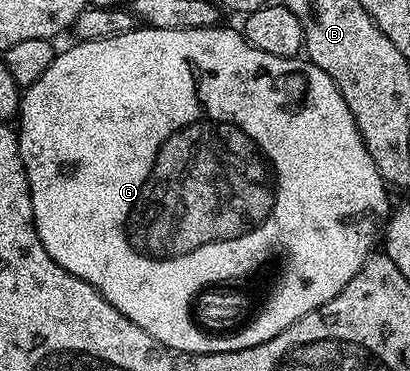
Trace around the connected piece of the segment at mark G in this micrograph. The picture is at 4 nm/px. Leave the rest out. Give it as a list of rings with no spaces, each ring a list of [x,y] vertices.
[[[225,24],[208,28],[188,28],[187,30],[139,28],[124,36],[112,36],[91,42],[78,40],[73,44],[75,46],[68,47],[63,54],[62,51],[55,53],[52,64],[48,64],[48,72],[44,72],[44,76],[40,76],[40,80],[25,87],[16,115],[18,151],[20,160],[24,164],[24,172],[30,189],[34,227],[48,256],[52,256],[52,260],[56,260],[56,264],[60,264],[60,268],[72,272],[72,276],[76,276],[80,280],[92,284],[92,288],[96,288],[96,292],[100,292],[100,296],[104,296],[104,300],[108,300],[108,304],[112,304],[112,308],[116,308],[124,316],[128,316],[128,320],[132,320],[132,324],[144,328],[144,332],[148,332],[148,336],[152,336],[167,350],[184,354],[211,354],[212,352],[243,350],[252,348],[256,344],[264,344],[264,340],[272,340],[272,336],[276,336],[280,332],[284,332],[284,328],[296,324],[296,320],[300,320],[300,316],[308,316],[308,312],[320,308],[320,304],[328,304],[328,300],[332,300],[332,296],[339,294],[344,288],[344,284],[348,284],[348,280],[352,280],[352,276],[356,276],[356,272],[360,272],[360,268],[366,263],[367,258],[375,253],[374,241],[377,238],[379,241],[380,227],[392,210],[392,205],[390,206],[389,200],[386,199],[388,187],[380,176],[380,172],[376,172],[376,164],[372,164],[372,156],[368,156],[368,148],[364,148],[364,140],[360,136],[352,112],[348,108],[348,104],[344,104],[344,96],[340,96],[340,88],[336,88],[336,84],[332,80],[332,76],[328,76],[328,72],[316,68],[316,64],[312,64],[302,56],[285,58],[284,56],[272,56],[272,52],[260,52],[260,48],[256,48],[245,38],[241,29],[234,27],[233,30],[232,27],[225,26]]]

